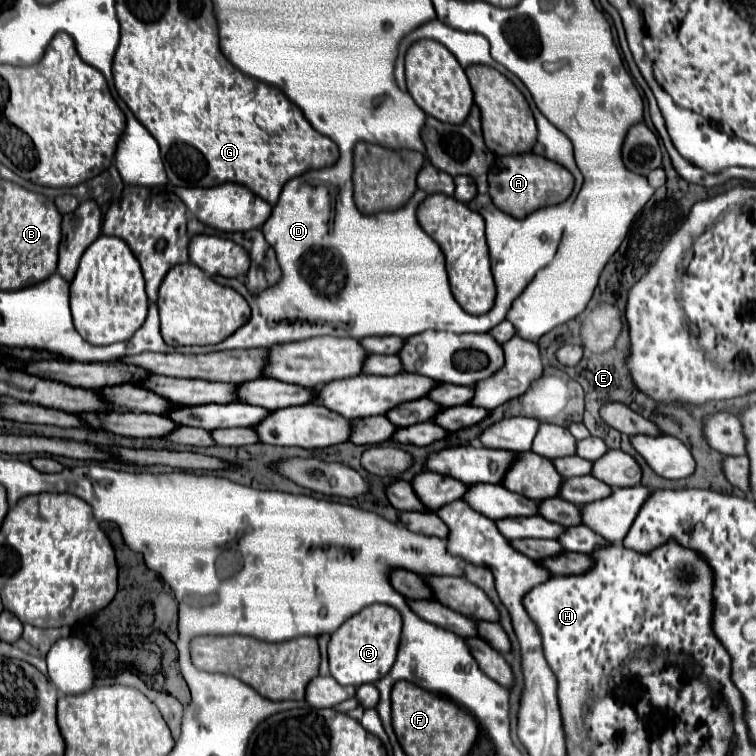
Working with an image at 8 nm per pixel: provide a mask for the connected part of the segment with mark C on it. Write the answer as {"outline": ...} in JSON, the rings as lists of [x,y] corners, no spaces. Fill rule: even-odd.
{"outline":[[[373,604],[363,608],[359,614],[349,618],[345,624],[341,624],[339,630],[331,634],[329,640],[331,676],[341,686],[349,686],[349,684],[361,686],[367,682],[377,682],[379,678],[387,676],[397,656],[401,628],[403,628],[403,620],[397,608],[387,604]]]}

